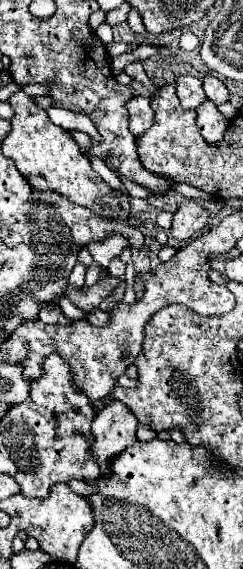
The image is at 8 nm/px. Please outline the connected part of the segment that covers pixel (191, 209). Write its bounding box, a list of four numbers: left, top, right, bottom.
[170,198,208,242]

